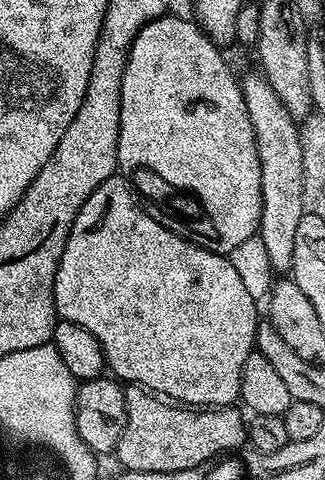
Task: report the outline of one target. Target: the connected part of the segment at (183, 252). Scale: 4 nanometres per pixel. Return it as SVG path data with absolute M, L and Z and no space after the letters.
M115 173L110 179L103 181L103 185L99 185L99 189L95 189L95 193L91 193L91 197L83 201L83 209L79 209L69 230L63 257L59 261L53 282L53 300L58 316L75 325L83 325L83 329L87 329L87 333L91 333L91 337L99 341L105 354L106 368L122 384L143 387L146 391L154 392L166 400L176 401L178 404L188 405L194 409L212 409L236 404L241 393L243 361L247 361L249 354L255 350L257 341L258 300L253 299L251 293L247 293L243 280L237 276L228 257L203 249L192 243L190 239L184 239L162 222L156 214L148 215L140 205L142 206L130 180L120 173Z

